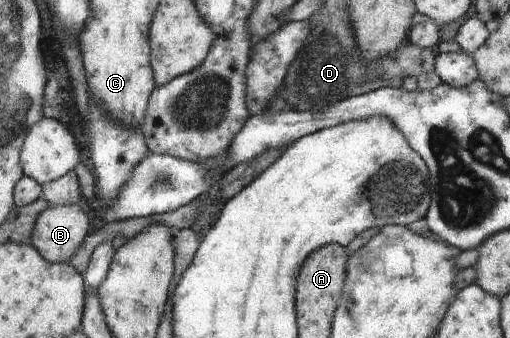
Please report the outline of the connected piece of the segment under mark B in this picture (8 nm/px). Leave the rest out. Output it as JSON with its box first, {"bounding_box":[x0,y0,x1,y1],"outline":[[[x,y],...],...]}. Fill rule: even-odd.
{"bounding_box":[35,205,91,263],"outline":[[[86,205],[51,206],[39,216],[35,247],[50,263],[71,262],[91,231]]]}

